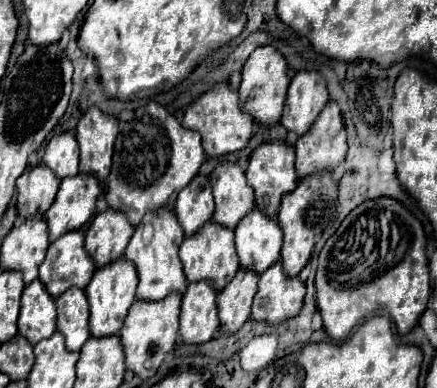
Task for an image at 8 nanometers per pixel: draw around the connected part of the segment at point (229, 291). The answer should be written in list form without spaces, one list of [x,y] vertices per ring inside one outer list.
[[[237,270],[233,280],[219,294],[219,320],[223,332],[237,332],[251,316],[251,304],[257,294],[259,274],[253,270]]]

